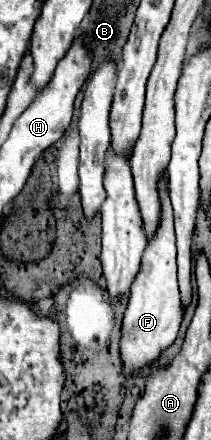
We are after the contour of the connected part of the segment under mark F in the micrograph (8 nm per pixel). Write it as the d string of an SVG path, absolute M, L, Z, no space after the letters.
M162 174L160 182L160 222L156 236L148 238L146 252L142 256L142 268L138 270L138 276L134 278L134 284L130 288L130 302L128 310L124 314L122 324L122 340L120 340L120 354L124 372L136 374L144 366L158 360L158 356L176 340L180 322L182 322L182 300L178 290L178 278L176 278L176 244L174 244L174 226L172 226L172 206L168 198L168 178Z

